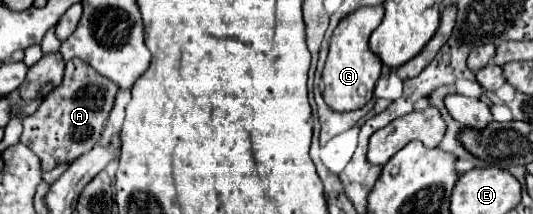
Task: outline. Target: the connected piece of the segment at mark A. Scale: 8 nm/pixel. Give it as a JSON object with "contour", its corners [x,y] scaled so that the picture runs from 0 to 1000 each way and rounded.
{"contour":[[[146,271],[128,280],[116,393],[101,411],[94,449],[83,449],[75,505],[64,533],[41,561],[45,617],[38,664],[75,738],[83,804],[94,804],[116,757],[135,757],[143,729],[165,710],[184,664],[195,570],[206,542],[218,430],[218,393],[176,336],[169,299]]]}

